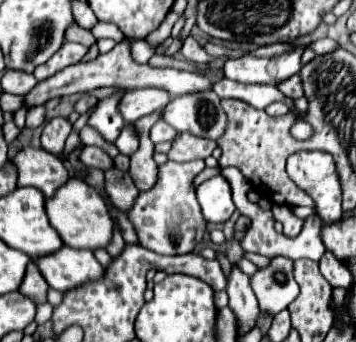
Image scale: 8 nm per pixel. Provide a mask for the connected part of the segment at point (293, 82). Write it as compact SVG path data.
M292 75L290 79L286 79L286 81L282 81L282 83L276 83L276 87L278 87L286 97L290 97L290 99L298 99L298 97L304 95L304 91L302 91L302 81L300 81L298 75Z

